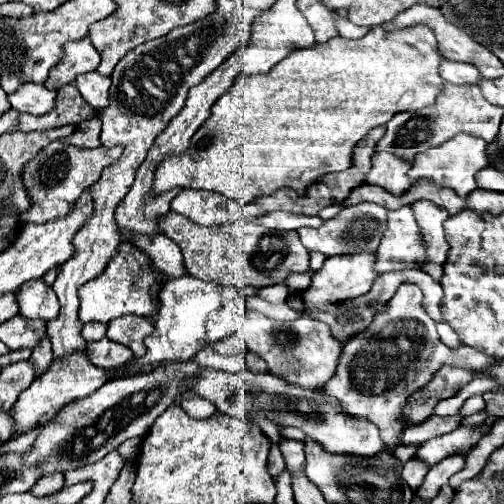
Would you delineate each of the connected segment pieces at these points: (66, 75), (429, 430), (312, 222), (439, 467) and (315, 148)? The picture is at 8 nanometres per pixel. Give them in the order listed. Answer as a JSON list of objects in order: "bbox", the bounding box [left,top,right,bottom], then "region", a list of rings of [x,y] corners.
[{"bbox":[44,38,100,90],"region":[[[90,38],[66,42],[64,44],[64,58],[60,58],[60,62],[50,70],[44,86],[48,90],[58,90],[60,86],[74,82],[74,78],[78,74],[96,70],[98,64],[100,64],[100,54],[92,46]]]},{"bbox":[402,414,462,444],"region":[[[454,414],[452,418],[430,416],[428,420],[424,420],[420,424],[410,424],[408,430],[404,432],[402,440],[404,440],[404,444],[410,444],[410,442],[424,444],[430,438],[436,438],[440,434],[448,434],[448,432],[456,430],[460,426],[460,422],[462,422],[462,416],[460,414]]]},{"bbox":[256,212,324,230],"region":[[[270,212],[266,216],[260,216],[256,220],[262,226],[274,228],[274,230],[298,230],[302,226],[312,226],[318,228],[324,220],[320,216],[302,216],[302,214],[292,214],[292,212]]]},{"bbox":[416,454,464,502],"region":[[[460,454],[440,460],[436,466],[430,468],[422,486],[416,490],[416,494],[420,494],[422,498],[426,498],[430,502],[438,494],[438,490],[448,482],[448,478],[452,474],[456,474],[462,466],[464,466],[464,456],[460,456]]]},{"bbox":[150,24,444,204],"region":[[[418,24],[394,32],[374,26],[360,40],[336,36],[326,44],[292,50],[292,54],[266,74],[238,74],[232,88],[214,102],[210,118],[196,130],[188,150],[180,156],[168,154],[168,158],[158,164],[150,194],[158,196],[172,188],[192,188],[248,204],[278,188],[304,192],[324,174],[350,168],[352,148],[372,128],[386,124],[398,112],[432,106],[444,88],[444,80],[438,74],[440,62],[442,56],[436,50],[436,36],[428,26]]]}]

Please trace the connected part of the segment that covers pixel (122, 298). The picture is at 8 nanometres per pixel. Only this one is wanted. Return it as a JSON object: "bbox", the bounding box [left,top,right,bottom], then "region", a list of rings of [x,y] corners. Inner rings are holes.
{"bbox":[78,244,164,324],"region":[[[120,244],[118,246],[118,254],[108,262],[106,270],[86,282],[80,290],[78,290],[78,298],[80,298],[80,322],[102,322],[108,324],[120,316],[126,314],[136,314],[136,316],[156,316],[158,312],[158,304],[152,302],[150,296],[150,288],[156,280],[164,278],[164,274],[160,274],[150,258],[140,252],[138,248],[134,248],[132,244]]]}

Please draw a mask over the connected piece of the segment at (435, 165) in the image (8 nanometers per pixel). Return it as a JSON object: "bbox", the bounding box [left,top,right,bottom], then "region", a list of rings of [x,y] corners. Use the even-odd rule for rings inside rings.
{"bbox":[408,134,488,198],"region":[[[458,134],[456,138],[444,142],[444,144],[436,146],[436,148],[432,148],[432,150],[426,150],[426,152],[418,154],[414,158],[412,168],[408,170],[408,178],[412,178],[412,182],[418,182],[422,178],[430,180],[436,186],[452,188],[456,194],[460,194],[464,198],[464,196],[468,196],[476,188],[474,174],[478,170],[482,170],[484,166],[488,166],[488,160],[486,160],[486,142],[482,138],[476,138],[476,136]]]}

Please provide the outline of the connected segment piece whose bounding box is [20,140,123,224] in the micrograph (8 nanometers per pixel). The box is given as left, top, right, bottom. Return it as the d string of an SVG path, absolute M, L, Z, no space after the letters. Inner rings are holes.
M58 140L50 142L22 170L22 182L30 194L32 206L24 214L20 214L20 222L22 224L26 224L26 222L44 224L58 216L66 216L72 210L78 196L100 178L100 174L106 166L110 166L112 162L116 162L120 158L122 150L122 146L116 146L116 148L98 146L94 150L84 150L84 148L76 148L76 146L66 146L64 142L58 142Z

